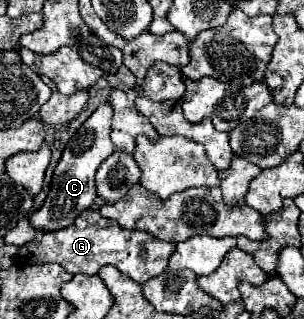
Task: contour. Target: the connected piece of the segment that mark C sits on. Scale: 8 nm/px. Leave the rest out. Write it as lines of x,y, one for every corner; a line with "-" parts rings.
109,103
99,105
99,109
81,125
81,129
71,137
71,141
67,143
53,179
51,179
51,191
43,203
41,209
37,209
35,213
29,215
29,223
33,229
37,231
59,231
63,227
69,227
75,217
89,209
97,197
95,193
95,171
99,169
99,165
115,151
111,139
109,139
109,131
111,131
111,115
113,109

